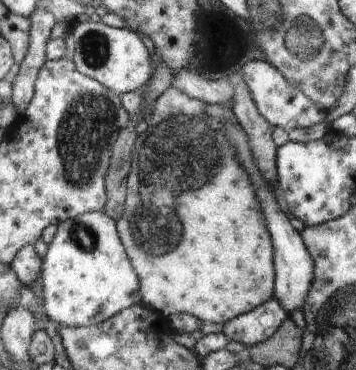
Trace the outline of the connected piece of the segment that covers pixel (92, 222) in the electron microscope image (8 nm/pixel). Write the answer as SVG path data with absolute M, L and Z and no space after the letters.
M105 210L64 220L43 260L42 310L49 319L68 327L90 327L142 302L136 269L124 249L116 221Z

